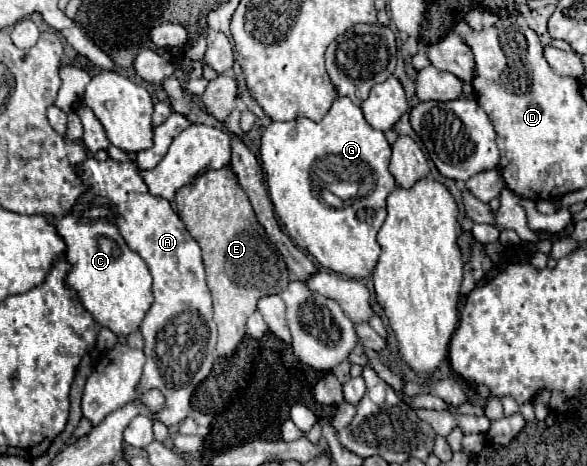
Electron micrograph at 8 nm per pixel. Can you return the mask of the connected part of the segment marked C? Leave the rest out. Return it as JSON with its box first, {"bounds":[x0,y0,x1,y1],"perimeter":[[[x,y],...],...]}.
{"bounds":[56,215,154,337],"perimeter":[[[64,215],[56,221],[56,227],[68,245],[64,257],[72,265],[66,283],[78,291],[82,305],[102,327],[108,327],[118,337],[128,337],[130,333],[138,331],[146,311],[154,303],[152,275],[144,259],[128,249],[110,219],[80,223],[74,215]]]}

